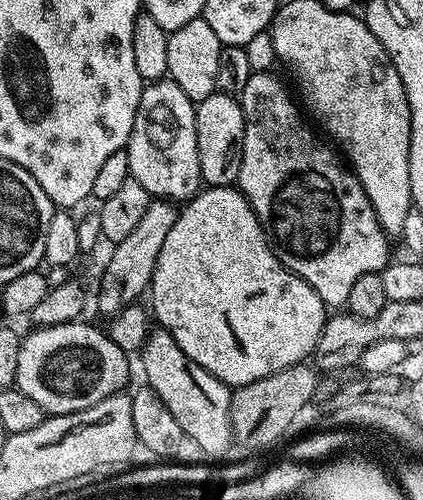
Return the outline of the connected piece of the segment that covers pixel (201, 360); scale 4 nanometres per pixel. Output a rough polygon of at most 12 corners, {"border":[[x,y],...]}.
{"border":[[236,186],[179,209],[150,312],[233,389],[305,363],[326,305]]}

